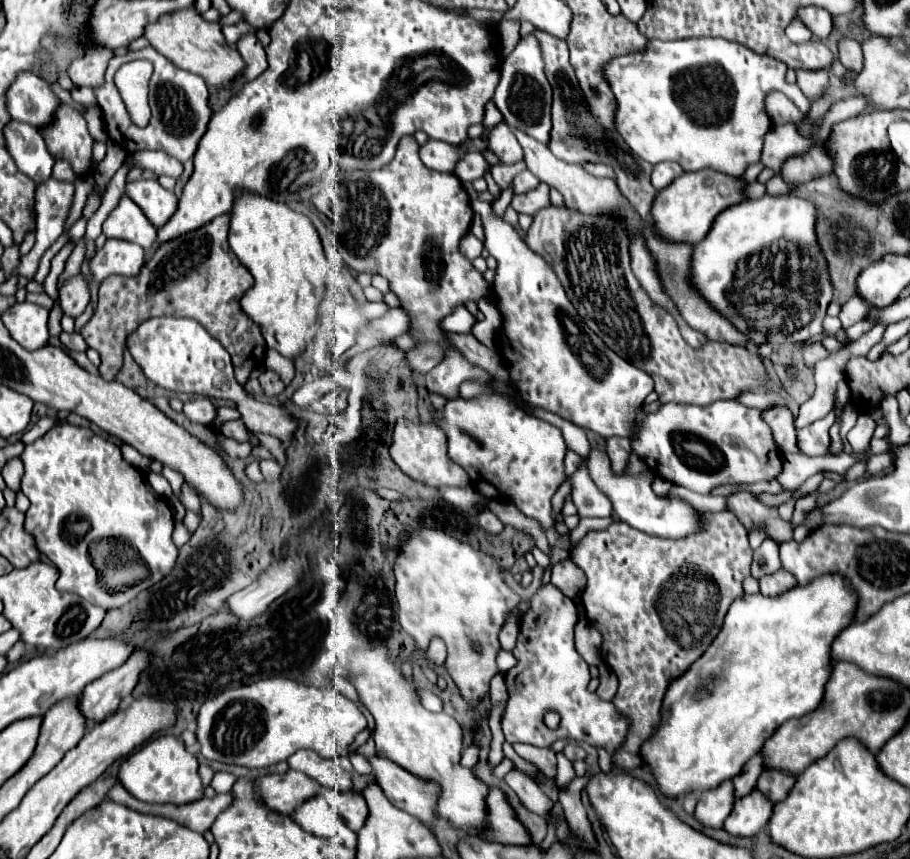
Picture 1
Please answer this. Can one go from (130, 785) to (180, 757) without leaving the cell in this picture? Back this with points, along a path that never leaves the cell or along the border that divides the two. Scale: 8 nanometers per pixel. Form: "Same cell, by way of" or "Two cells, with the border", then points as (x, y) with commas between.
Same cell, by way of (144, 766), (149, 757), (178, 762)

